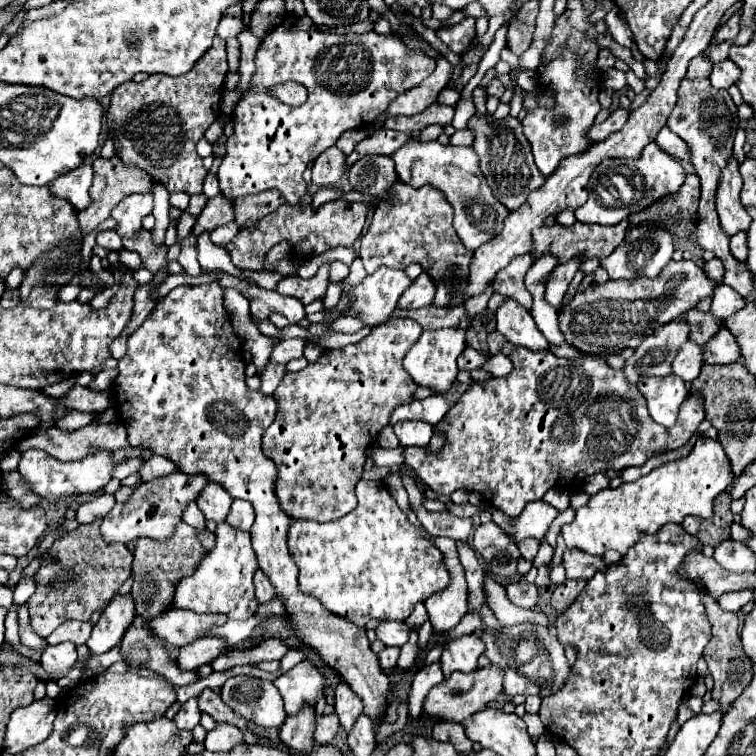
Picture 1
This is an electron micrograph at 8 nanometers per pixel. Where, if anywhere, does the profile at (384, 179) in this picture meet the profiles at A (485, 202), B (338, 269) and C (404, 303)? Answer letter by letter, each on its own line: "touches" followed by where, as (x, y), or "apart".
A: touches (395, 167)
B: apart
C: apart

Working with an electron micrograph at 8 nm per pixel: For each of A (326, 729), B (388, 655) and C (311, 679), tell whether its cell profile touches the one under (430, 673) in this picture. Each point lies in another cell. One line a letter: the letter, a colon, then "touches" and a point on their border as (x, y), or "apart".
A: apart
B: apart
C: apart

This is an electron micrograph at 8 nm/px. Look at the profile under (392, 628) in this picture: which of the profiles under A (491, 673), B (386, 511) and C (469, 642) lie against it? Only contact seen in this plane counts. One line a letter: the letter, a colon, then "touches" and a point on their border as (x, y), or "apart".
A: apart
B: touches (393, 619)
C: apart

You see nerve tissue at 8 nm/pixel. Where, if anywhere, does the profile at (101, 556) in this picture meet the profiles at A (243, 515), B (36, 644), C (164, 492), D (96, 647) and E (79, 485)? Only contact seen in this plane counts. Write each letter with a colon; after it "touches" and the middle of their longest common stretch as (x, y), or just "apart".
A: apart
B: touches (30, 624)
C: touches (105, 540)
D: touches (108, 601)
E: apart

